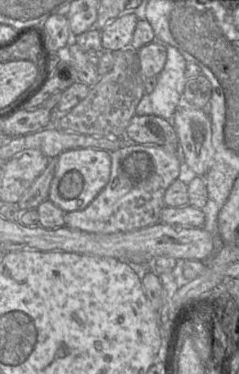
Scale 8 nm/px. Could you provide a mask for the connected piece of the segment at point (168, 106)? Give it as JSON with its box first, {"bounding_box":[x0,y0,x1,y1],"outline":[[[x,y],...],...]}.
{"bounding_box":[136,41,186,120],"outline":[[[156,41],[164,44],[167,49],[167,58],[162,71],[157,75],[157,84],[151,93],[146,93],[141,98],[136,107],[136,115],[156,115],[162,118],[172,120],[177,108],[183,102],[183,92],[186,85],[185,69],[186,60],[179,50],[170,44],[162,41]]]}

